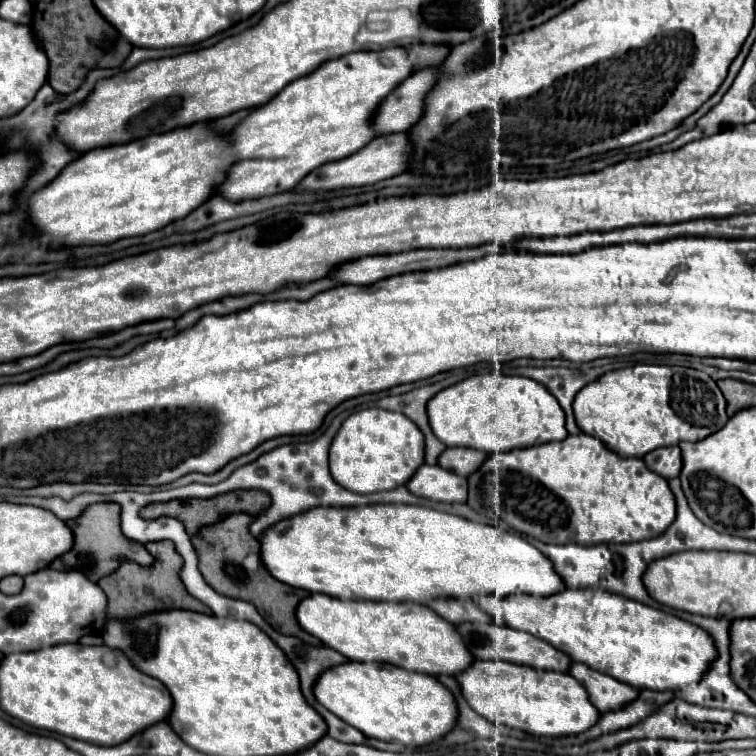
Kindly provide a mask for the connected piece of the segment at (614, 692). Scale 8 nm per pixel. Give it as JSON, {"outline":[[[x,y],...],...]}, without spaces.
{"outline":[[[574,662],[570,676],[584,684],[592,704],[600,712],[614,712],[614,708],[624,708],[630,700],[634,700],[634,696],[638,696],[638,690],[630,688],[630,684],[622,684],[612,676],[594,672],[592,668],[586,668],[586,664]]]}

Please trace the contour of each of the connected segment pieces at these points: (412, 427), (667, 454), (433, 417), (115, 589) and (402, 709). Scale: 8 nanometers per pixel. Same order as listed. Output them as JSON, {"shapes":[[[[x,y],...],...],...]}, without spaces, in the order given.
{"shapes":[[[[368,408],[352,414],[334,436],[330,446],[332,478],[358,494],[374,494],[404,486],[424,464],[424,440],[418,426],[400,412]]],[[[666,446],[666,448],[656,448],[648,452],[644,458],[646,466],[652,472],[658,472],[664,478],[676,478],[682,470],[682,454],[678,446]]],[[[498,372],[470,376],[438,392],[428,402],[428,416],[434,434],[446,446],[466,446],[484,450],[486,454],[510,452],[568,436],[564,412],[542,384],[524,376],[504,376]]],[[[170,540],[162,542],[150,542],[148,544],[152,556],[154,556],[154,566],[144,568],[134,562],[122,562],[116,572],[110,576],[104,576],[98,584],[108,596],[108,618],[112,620],[132,620],[140,618],[144,614],[152,612],[166,612],[166,610],[192,610],[200,614],[210,614],[210,608],[206,604],[198,602],[188,594],[180,580],[180,570],[182,570],[182,556],[176,552],[174,544]]],[[[348,662],[334,666],[316,682],[314,696],[324,708],[358,728],[362,734],[384,742],[402,742],[414,748],[444,738],[458,724],[456,700],[442,682],[388,664]]]]}

